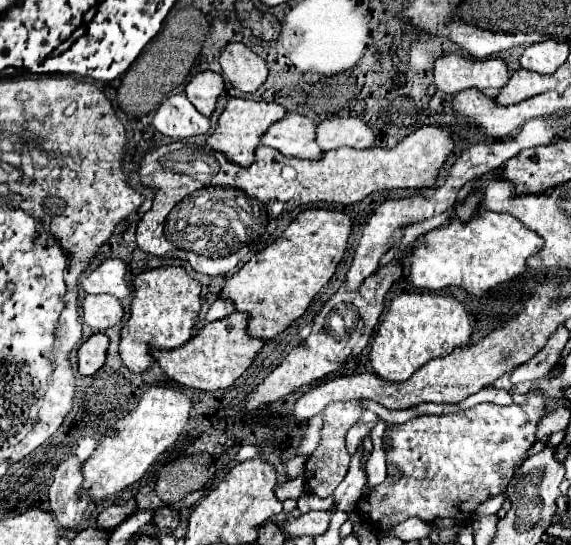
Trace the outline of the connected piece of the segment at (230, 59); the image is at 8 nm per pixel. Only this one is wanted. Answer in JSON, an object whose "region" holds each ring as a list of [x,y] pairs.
{"region":[[[231,42],[225,46],[221,54],[221,68],[223,78],[245,94],[259,90],[269,76],[265,60],[239,42]]]}

